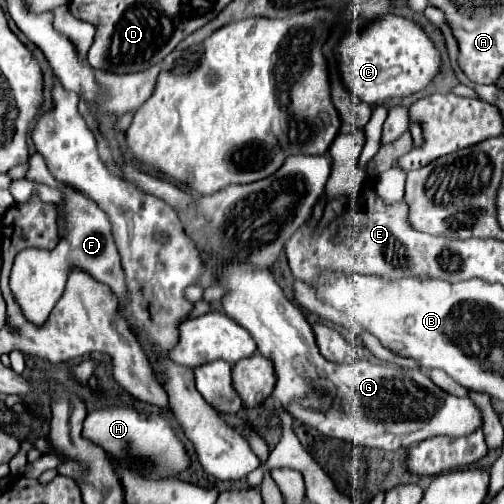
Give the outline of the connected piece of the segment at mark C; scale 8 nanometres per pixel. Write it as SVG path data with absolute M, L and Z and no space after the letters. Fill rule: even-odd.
M394 14L382 16L380 20L370 24L362 34L348 34L340 42L338 54L342 60L340 68L346 84L360 100L368 104L418 94L432 84L432 80L442 68L440 50L428 38L424 28L418 26L414 20L400 18Z

